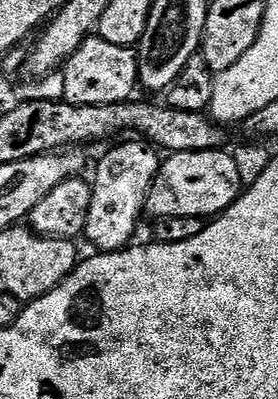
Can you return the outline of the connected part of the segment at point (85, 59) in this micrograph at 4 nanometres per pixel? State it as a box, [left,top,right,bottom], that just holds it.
[63,36,138,106]

